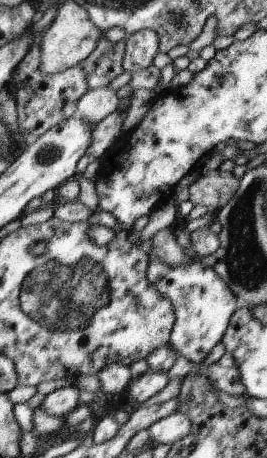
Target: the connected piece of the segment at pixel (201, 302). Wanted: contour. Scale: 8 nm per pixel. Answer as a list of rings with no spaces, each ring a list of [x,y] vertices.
[[[150,255],[146,277],[156,292],[172,302],[175,321],[168,345],[193,364],[191,373],[205,376],[208,381],[215,383],[217,389],[229,395],[244,394],[245,390],[239,379],[239,372],[235,367],[222,368],[217,362],[211,365],[203,363],[206,355],[222,340],[232,313],[240,305],[220,277],[217,277],[210,267],[203,265],[198,259],[190,260],[189,265],[186,266],[170,268]]]

